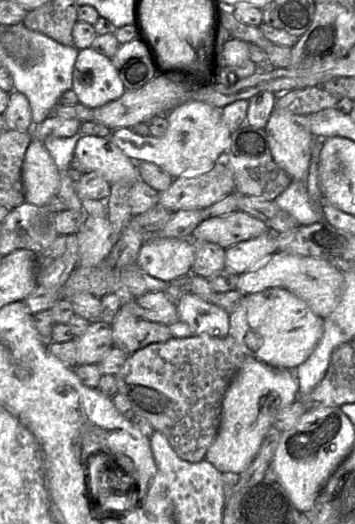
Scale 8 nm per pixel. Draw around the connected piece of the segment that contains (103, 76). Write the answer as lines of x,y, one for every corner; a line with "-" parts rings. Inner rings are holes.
92,48
79,50
72,89
79,102
88,108
116,100
126,91
112,60

